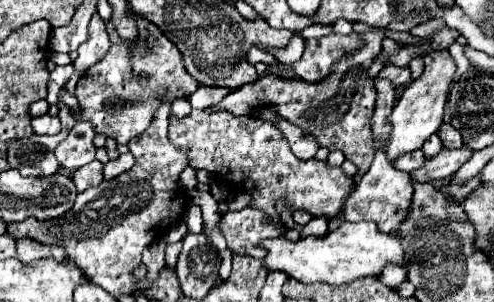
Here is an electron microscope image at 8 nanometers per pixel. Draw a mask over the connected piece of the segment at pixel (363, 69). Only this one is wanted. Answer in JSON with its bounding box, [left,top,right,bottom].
[217,29,385,177]

